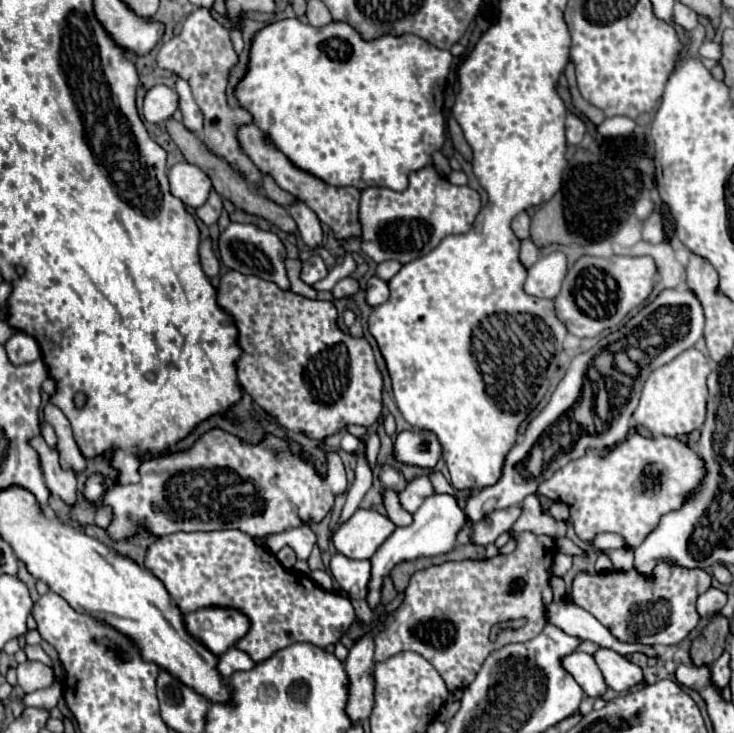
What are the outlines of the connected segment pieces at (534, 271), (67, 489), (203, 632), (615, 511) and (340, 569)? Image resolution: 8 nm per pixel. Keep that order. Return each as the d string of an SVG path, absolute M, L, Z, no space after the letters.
M561 251L549 253L545 257L541 257L527 275L525 281L525 293L533 295L533 297L547 297L547 299L555 299L563 277L567 273L567 261L565 255Z
M41 435L31 439L31 445L37 449L37 453L41 457L45 483L51 489L51 495L59 497L63 503L73 507L77 503L77 477L75 477L75 473L61 469L57 449L47 447Z
M197 609L185 615L185 625L215 655L235 647L239 637L245 637L247 629L251 629L251 623L239 609Z
M627 435L625 441L621 441L617 447L605 451L605 453L595 453L587 451L585 457L575 459L555 471L547 481L543 481L537 489L537 495L549 497L553 501L563 501L573 509L573 527L579 539L591 541L597 533L611 531L619 533L627 547L639 547L643 543L643 537L659 525L659 517L663 513L671 513L671 509L679 509L687 497L703 483L703 459L699 457L697 451L693 451L687 443L675 439L675 437L641 437L641 435Z
M337 553L331 559L331 573L351 599L367 599L367 589L371 581L371 561L357 561Z

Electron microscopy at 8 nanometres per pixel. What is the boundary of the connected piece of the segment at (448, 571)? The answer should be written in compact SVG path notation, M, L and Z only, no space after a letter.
M519 533L515 535L515 539L517 547L509 555L497 555L483 561L449 561L417 571L405 589L403 603L385 617L379 633L373 633L375 661L387 661L389 657L401 651L417 651L439 671L447 689L465 689L475 679L485 657L497 649L497 645L489 639L493 625L511 619L527 619L525 629L531 631L531 637L539 633L545 625L545 607L541 601L541 591L543 587L547 587L551 577L551 565L557 551L555 539L535 533Z

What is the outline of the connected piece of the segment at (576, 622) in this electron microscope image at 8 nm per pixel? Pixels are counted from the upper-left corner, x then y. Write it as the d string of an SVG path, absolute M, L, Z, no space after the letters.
M561 601L561 603L551 603L547 607L547 621L559 629L563 629L571 637L583 637L585 641L593 641L599 647L609 647L621 655L633 655L633 653L643 653L647 657L657 657L655 647L639 645L639 643L621 643L617 641L607 627L603 627L591 613L585 609Z

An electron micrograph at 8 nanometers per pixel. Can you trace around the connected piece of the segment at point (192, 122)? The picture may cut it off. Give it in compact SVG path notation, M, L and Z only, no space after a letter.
M177 77L175 91L179 95L179 109L183 113L185 127L189 131L193 131L193 133L201 133L201 129L203 129L203 113L201 113L201 109L197 107L197 103L193 99L191 87L187 85L187 81L183 81L181 77Z

